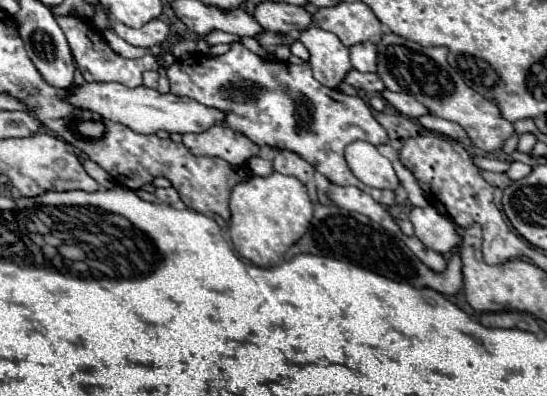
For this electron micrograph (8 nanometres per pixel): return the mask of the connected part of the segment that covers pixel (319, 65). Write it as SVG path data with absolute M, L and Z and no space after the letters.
M310 26L300 32L298 40L310 50L310 68L314 78L324 86L336 88L344 80L344 74L352 70L350 52L336 34Z

